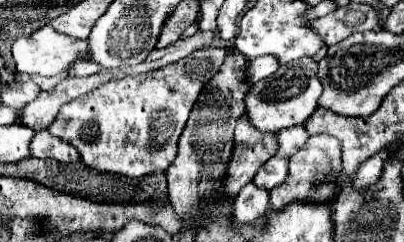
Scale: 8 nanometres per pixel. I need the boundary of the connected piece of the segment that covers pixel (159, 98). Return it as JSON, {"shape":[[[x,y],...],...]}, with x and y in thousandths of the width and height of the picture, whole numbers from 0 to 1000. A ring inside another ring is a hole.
{"shape":[[[505,194],[450,252],[371,302],[262,335],[233,384],[168,417],[119,541],[183,599],[198,657],[238,707],[287,715],[322,740],[411,707],[441,632],[441,566],[465,500],[505,343],[535,302],[559,236],[554,194]]]}

